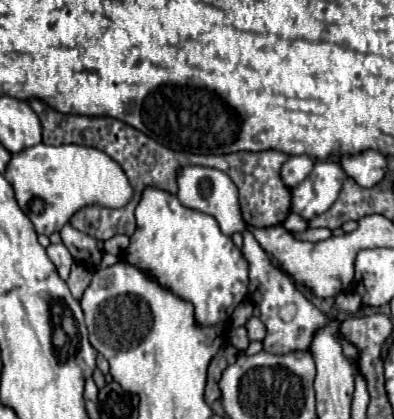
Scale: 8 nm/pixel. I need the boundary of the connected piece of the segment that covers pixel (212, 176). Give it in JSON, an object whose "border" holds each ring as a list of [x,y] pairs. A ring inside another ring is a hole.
{"border":[[[198,165],[182,167],[178,171],[178,199],[182,201],[184,207],[190,207],[190,209],[196,209],[196,211],[212,215],[218,221],[222,233],[226,233],[226,235],[232,235],[236,231],[244,231],[246,229],[246,225],[242,221],[242,215],[240,215],[238,189],[232,183],[232,179],[226,173],[218,171],[218,169],[198,167]]]}

